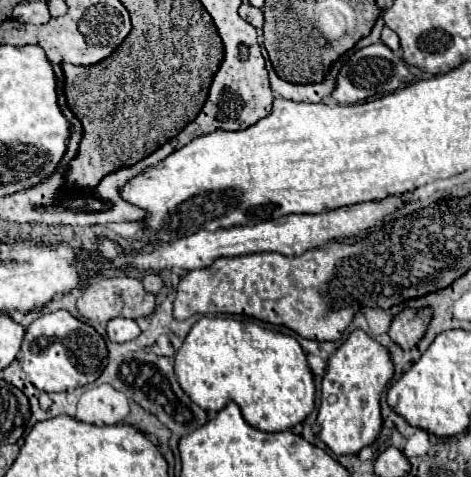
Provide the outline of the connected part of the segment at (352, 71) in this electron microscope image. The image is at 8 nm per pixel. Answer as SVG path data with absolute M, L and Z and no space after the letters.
M383 42L371 44L367 48L357 50L339 70L331 98L339 104L357 104L361 100L367 100L371 96L389 94L401 88L403 84L411 82L411 72L407 70L407 64L403 58L399 58L395 52L391 52Z

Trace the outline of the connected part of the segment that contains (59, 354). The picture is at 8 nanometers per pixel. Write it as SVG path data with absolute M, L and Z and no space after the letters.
M59 310L39 316L25 332L21 352L17 356L27 380L43 392L65 392L95 382L107 362L107 348L103 338L89 324Z

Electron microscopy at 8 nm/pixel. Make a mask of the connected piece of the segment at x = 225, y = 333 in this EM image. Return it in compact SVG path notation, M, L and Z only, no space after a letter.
M203 316L189 330L183 346L175 354L175 374L183 392L203 410L219 412L229 402L241 408L247 424L261 432L285 432L303 422L315 408L315 384L307 366L307 356L293 336L259 326L247 318Z

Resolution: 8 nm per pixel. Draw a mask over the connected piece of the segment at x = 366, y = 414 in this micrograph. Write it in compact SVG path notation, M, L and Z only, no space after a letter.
M355 330L343 346L329 358L327 372L321 384L321 408L317 416L319 440L337 456L359 454L361 448L371 446L381 432L383 420L379 412L379 398L393 378L393 362L387 348L369 338L363 330Z

